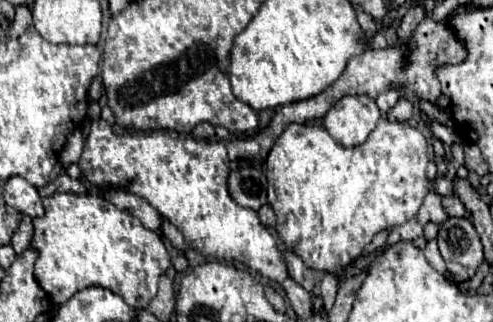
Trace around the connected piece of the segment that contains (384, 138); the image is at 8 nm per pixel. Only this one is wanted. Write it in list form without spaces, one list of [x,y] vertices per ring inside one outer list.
[[[380,118],[366,142],[354,148],[342,148],[340,144],[336,144],[322,126],[290,124],[290,128],[286,128],[274,142],[266,158],[268,202],[276,212],[276,232],[284,240],[286,248],[296,252],[308,268],[336,274],[364,252],[374,234],[378,234],[380,230],[390,230],[414,218],[428,190],[434,190],[440,196],[454,194],[452,186],[456,172],[448,170],[444,178],[428,182],[426,166],[426,138],[408,124]]]

